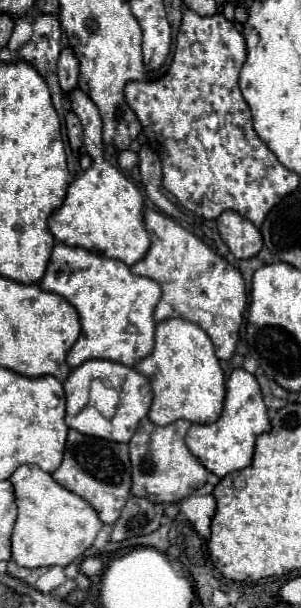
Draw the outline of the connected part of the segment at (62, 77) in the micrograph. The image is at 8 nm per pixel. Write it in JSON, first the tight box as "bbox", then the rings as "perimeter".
{"bbox":[57,47,79,93],"perimeter":[[[71,47],[61,51],[59,63],[57,63],[57,77],[63,93],[71,93],[77,87],[77,77],[79,77],[79,63],[71,51]]]}

